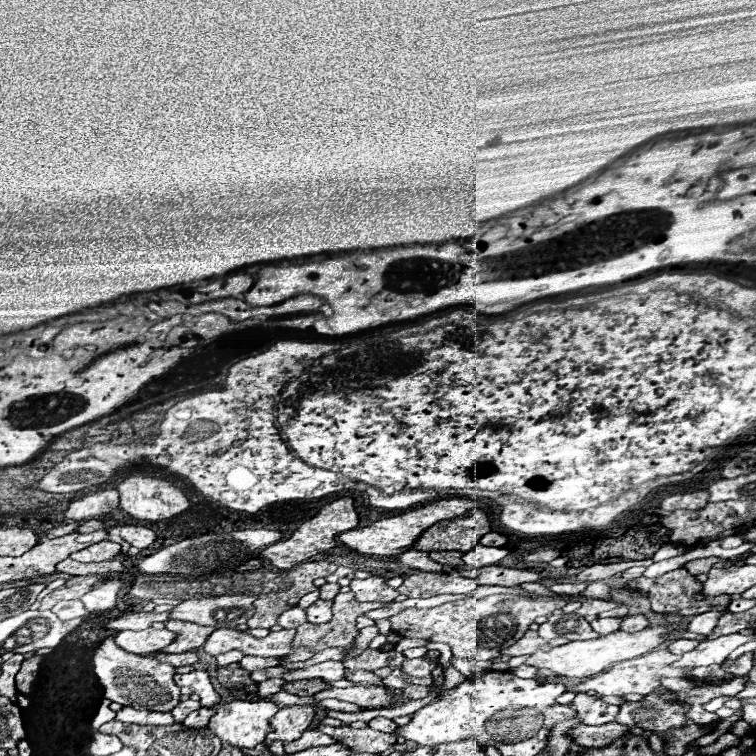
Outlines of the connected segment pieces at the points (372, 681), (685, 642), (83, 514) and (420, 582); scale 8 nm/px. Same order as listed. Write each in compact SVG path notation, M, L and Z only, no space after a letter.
M346 671L346 677L354 683L362 683L362 685L376 685L376 687L382 685L382 679L370 671Z
M676 639L668 645L668 649L676 655L684 655L684 653L696 649L696 647L698 647L698 641L692 641L692 639Z
M106 487L106 489L98 489L98 491L90 491L78 499L74 499L68 505L66 511L66 525L64 527L56 527L46 531L46 535L68 535L72 531L76 531L76 527L80 525L80 521L86 519L102 519L106 515L110 515L116 507L118 507L120 495L116 487Z
M416 571L408 577L416 577L416 587L408 589L404 583L398 587L398 593L404 595L418 595L418 597L428 597L428 595L438 595L438 593L462 593L468 595L478 587L478 581L466 579L456 573L422 573Z

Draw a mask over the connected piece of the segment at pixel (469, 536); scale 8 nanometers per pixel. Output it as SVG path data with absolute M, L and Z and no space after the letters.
M474 507L468 517L454 519L454 521L440 521L430 527L422 537L416 541L414 549L422 551L462 551L468 553L488 531L490 531L488 515Z

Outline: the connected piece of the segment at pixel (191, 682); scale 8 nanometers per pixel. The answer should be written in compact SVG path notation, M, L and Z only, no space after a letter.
M194 669L190 673L176 675L174 681L180 687L182 695L198 695L202 707L214 707L216 703L220 703L220 695L214 691L210 675L204 669Z

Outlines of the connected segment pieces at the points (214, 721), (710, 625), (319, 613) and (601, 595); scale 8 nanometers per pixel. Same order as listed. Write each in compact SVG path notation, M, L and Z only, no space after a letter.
M256 699L256 701L228 701L216 707L216 713L210 717L208 729L214 731L224 743L234 747L254 747L264 741L272 731L270 717L280 707L274 701Z
M712 611L712 613L702 613L702 615L692 617L692 621L690 621L690 631L702 633L702 635L710 635L710 633L714 631L720 615L722 615L722 613Z
M318 599L314 605L310 605L306 609L306 615L308 615L308 621L312 621L312 623L330 621L330 617L332 617L332 601Z
M594 581L594 583L588 583L588 587L584 589L584 595L592 599L610 599L610 587L604 581Z

